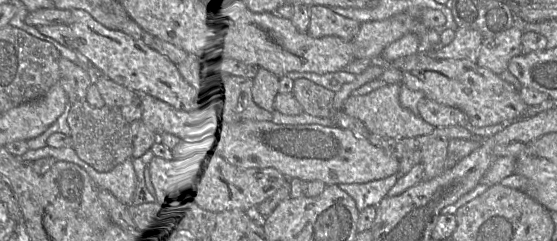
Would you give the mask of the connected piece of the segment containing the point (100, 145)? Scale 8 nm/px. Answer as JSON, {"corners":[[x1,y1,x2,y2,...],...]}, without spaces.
{"corners":[[86,99,70,103,68,125,73,148,81,159,101,170,108,171,133,158,133,139,130,122,122,115,119,107,105,104,101,108,91,106]]}

